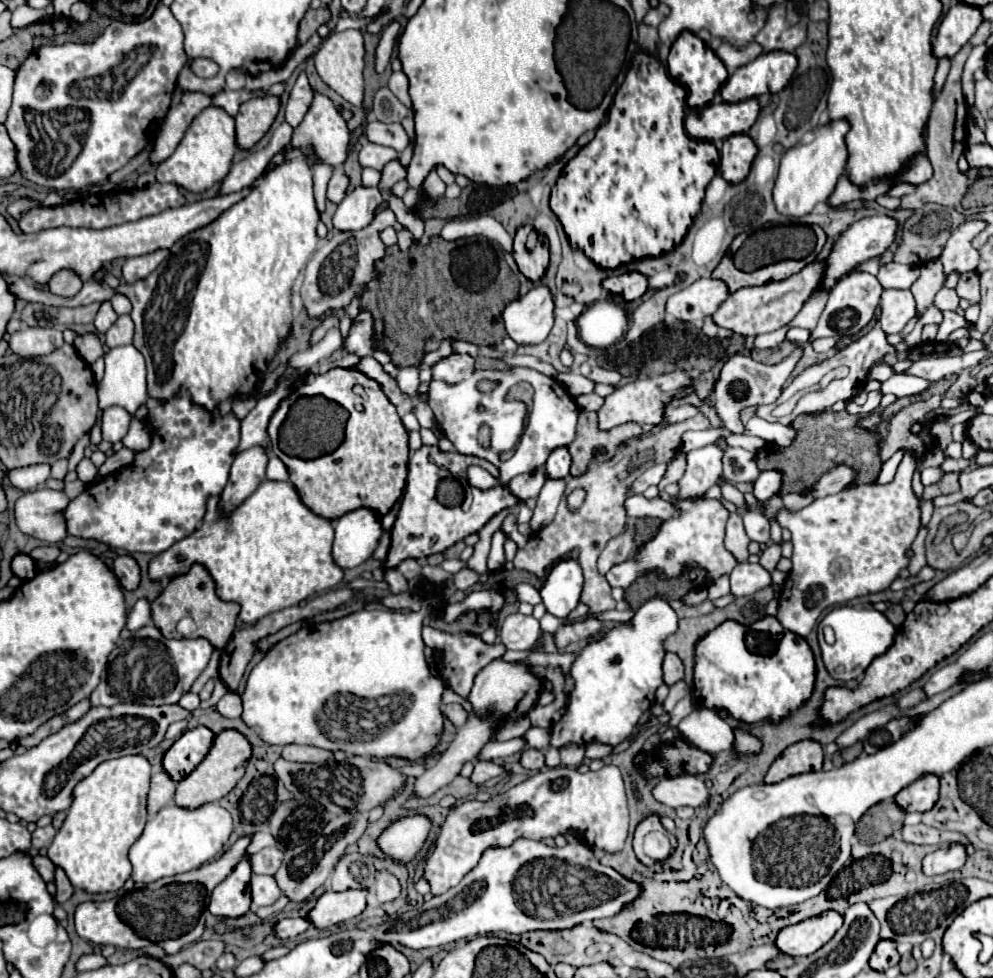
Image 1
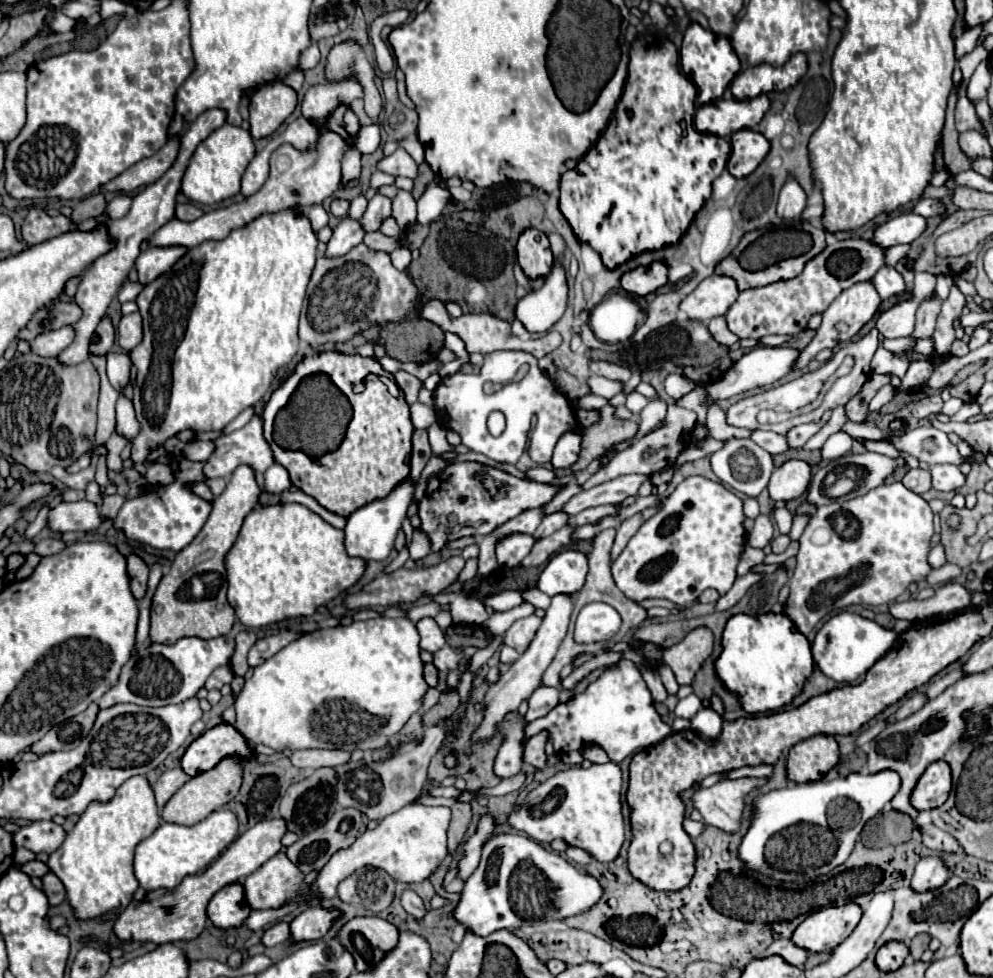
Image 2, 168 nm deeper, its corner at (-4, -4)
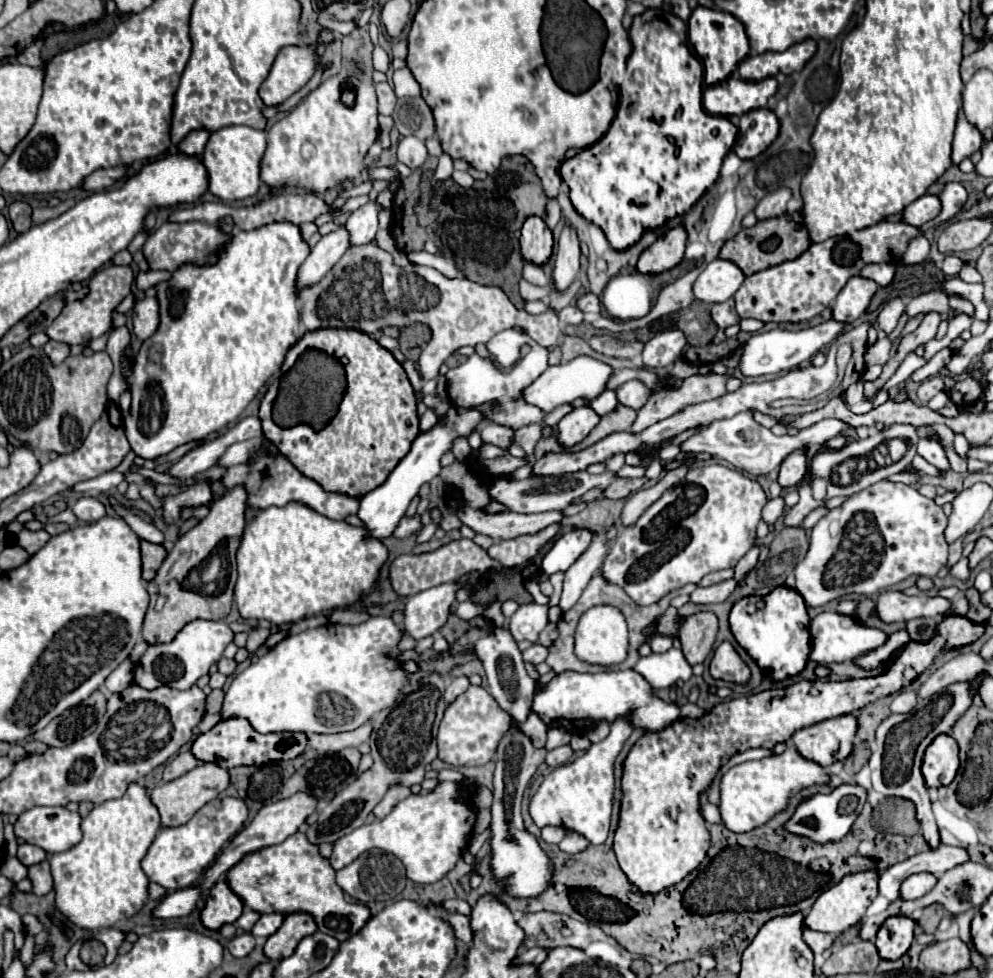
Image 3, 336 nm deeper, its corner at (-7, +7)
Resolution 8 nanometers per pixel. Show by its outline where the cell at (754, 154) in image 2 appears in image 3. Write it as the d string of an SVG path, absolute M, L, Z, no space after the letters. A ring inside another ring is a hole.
M768 108L750 110L740 118L734 152L744 160L756 158L776 140L778 130L780 122L772 110Z

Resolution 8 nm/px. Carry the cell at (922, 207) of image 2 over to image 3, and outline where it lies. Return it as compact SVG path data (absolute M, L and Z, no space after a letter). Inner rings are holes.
M948 182L940 194L940 200L942 200L942 212L930 222L930 226L938 226L938 224L954 218L964 208L964 204L968 200L968 192L962 184Z

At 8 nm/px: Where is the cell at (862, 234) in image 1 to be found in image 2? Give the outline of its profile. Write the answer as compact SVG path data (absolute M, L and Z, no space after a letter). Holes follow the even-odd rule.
M903 213L903 215L895 215L889 221L885 221L883 225L879 225L873 231L871 243L881 249L889 249L893 245L915 241L923 231L925 231L925 217L919 217L913 213Z

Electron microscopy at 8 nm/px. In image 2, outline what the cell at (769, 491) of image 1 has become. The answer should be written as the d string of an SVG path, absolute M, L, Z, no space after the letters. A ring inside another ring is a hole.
M791 459L777 467L769 481L769 495L773 501L791 501L807 489L811 479L811 467L805 461Z

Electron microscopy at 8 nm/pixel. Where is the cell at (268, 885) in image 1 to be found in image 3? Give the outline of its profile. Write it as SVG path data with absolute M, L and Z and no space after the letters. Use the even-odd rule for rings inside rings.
M296 832L286 838L282 844L266 846L256 852L246 854L238 864L234 864L226 872L226 882L230 890L252 910L260 914L278 912L278 914L294 914L304 912L310 914L320 932L334 936L344 942L350 934L356 934L370 918L370 910L364 904L348 902L344 898L342 888L334 880L334 868L328 858L322 858L318 846L308 842L306 834ZM262 876L272 876L268 884L258 884Z

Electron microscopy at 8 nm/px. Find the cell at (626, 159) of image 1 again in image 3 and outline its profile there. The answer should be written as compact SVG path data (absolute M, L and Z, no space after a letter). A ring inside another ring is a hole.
M668 8L646 10L634 16L630 28L632 54L626 64L628 82L620 86L614 122L606 136L560 164L560 176L570 186L574 208L600 226L616 250L630 248L646 230L686 214L692 204L718 180L724 156L732 150L738 128L726 116L712 116L702 108L703 65L688 40L686 24Z

